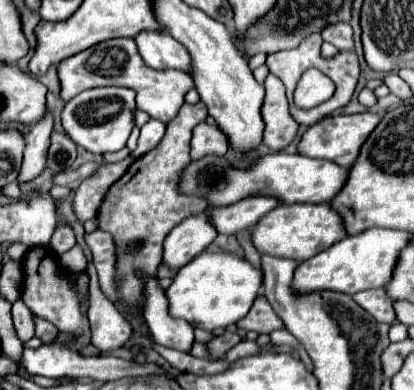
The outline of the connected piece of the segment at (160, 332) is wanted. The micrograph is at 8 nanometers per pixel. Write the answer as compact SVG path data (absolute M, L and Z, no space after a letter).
M145 280L145 322L151 330L151 336L157 344L163 344L167 348L175 348L181 352L189 352L195 338L193 338L193 326L189 322L179 318L169 318L167 312L167 298L165 290L157 286L157 280Z

